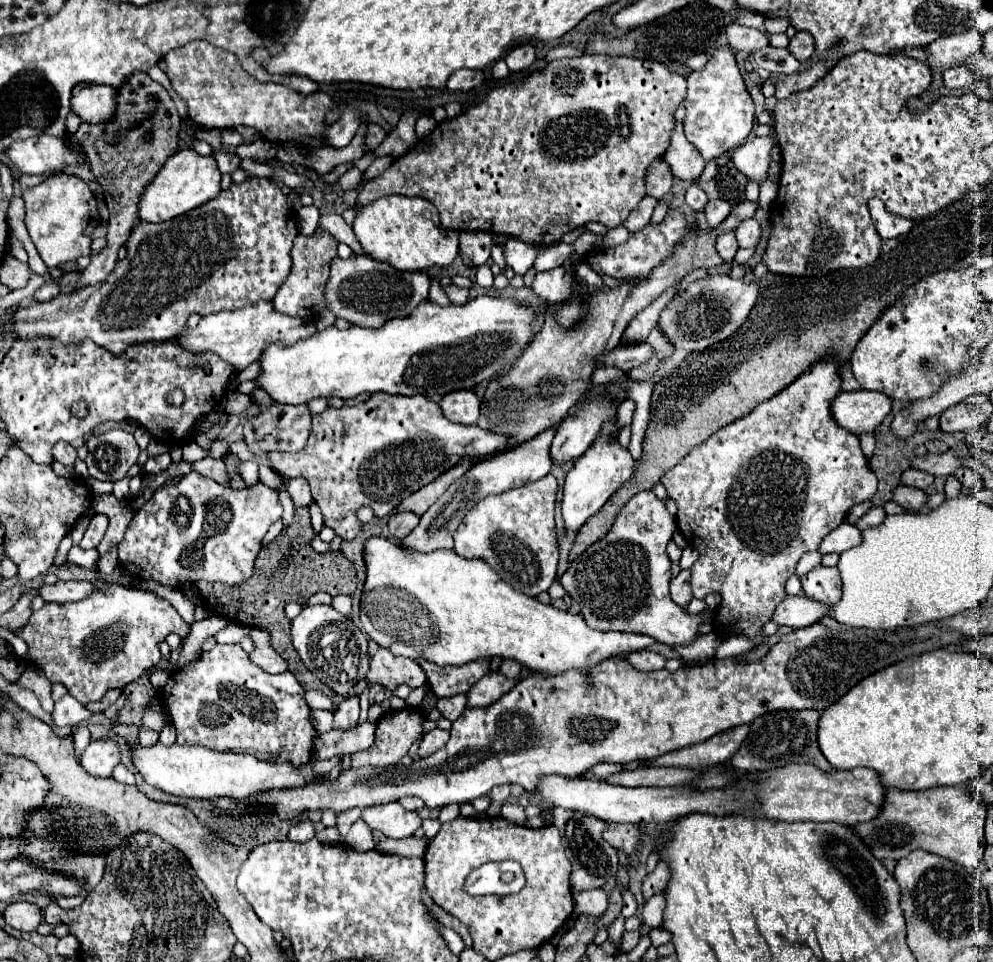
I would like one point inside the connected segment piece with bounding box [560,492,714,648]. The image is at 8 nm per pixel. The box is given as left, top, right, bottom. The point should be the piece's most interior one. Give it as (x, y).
(620, 583)

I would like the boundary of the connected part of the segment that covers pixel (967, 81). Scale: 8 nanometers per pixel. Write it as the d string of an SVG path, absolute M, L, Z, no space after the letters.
M958 66L958 68L950 68L942 72L944 78L944 86L950 90L956 88L968 88L974 82L974 74L966 68L966 66Z

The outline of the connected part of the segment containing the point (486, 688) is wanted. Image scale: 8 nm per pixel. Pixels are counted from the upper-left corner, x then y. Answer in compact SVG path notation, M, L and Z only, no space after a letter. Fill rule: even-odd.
M500 672L486 674L468 692L468 706L466 708L484 708L484 706L490 706L500 696L504 696L508 690L512 690L514 684L516 684L514 680L504 678Z

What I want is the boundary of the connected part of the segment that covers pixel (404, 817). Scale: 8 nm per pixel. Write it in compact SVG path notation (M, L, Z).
M400 802L364 808L362 820L370 826L370 830L378 830L386 838L412 836L420 828L420 822L422 822L416 812L404 810Z

